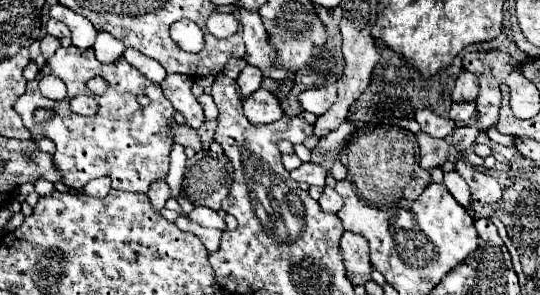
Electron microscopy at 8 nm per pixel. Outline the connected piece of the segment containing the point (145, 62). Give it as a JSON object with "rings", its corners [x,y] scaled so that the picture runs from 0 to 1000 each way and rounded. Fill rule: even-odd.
{"rings":[[[241,156],[230,169],[230,203],[237,203],[248,231],[256,231],[274,271],[281,271],[289,285],[296,285],[304,271],[304,258],[307,258],[307,237],[289,203],[259,183],[256,169],[244,169]]]}

